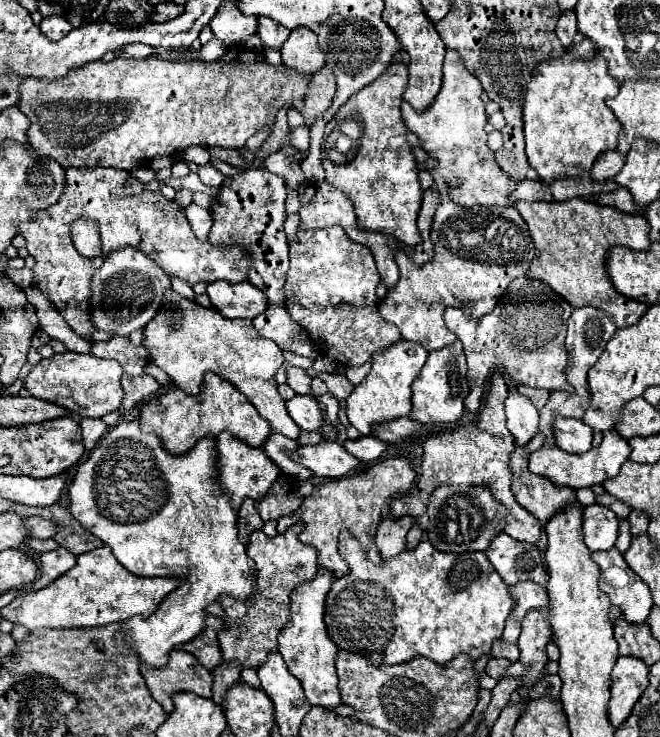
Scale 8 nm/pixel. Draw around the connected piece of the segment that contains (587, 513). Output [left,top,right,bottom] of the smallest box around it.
[584,505,618,551]

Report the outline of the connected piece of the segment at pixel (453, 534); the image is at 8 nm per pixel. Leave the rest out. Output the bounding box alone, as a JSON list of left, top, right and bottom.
[418,485,506,553]

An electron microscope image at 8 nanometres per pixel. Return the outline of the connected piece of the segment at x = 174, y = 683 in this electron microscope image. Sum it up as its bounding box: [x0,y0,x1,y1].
[140,649,212,713]

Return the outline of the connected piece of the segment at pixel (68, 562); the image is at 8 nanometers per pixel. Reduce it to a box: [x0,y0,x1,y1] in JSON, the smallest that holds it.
[24,547,76,589]

